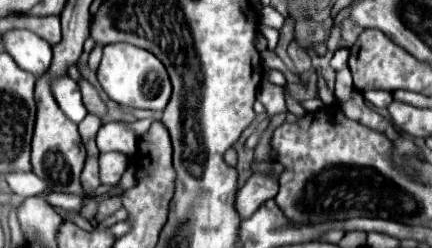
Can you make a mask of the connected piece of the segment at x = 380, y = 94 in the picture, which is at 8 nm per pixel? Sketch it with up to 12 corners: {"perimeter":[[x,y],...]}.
{"perimeter":[[372,89],[362,93],[374,107],[386,107],[392,101],[390,91]]}

